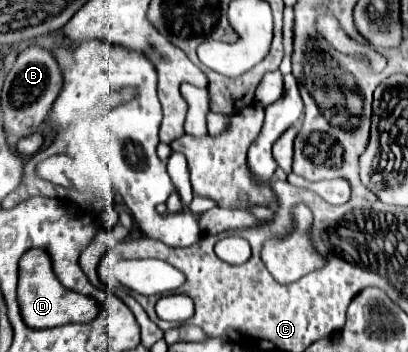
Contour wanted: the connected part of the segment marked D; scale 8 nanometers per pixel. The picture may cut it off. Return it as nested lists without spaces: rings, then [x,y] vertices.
[[[30,249],[20,259],[20,281],[18,281],[18,303],[26,325],[36,329],[50,329],[68,323],[90,323],[98,317],[100,305],[86,295],[64,289],[52,273],[50,257],[42,249]]]

